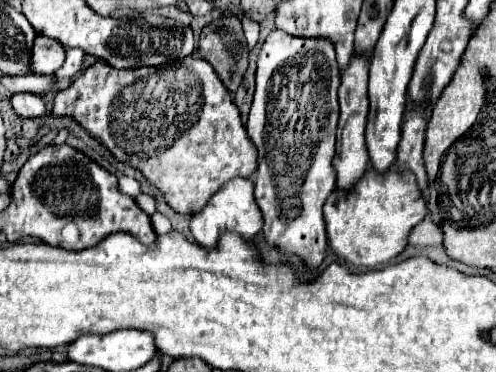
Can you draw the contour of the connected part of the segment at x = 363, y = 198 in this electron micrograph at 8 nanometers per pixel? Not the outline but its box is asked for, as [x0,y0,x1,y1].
[324,165,426,267]

